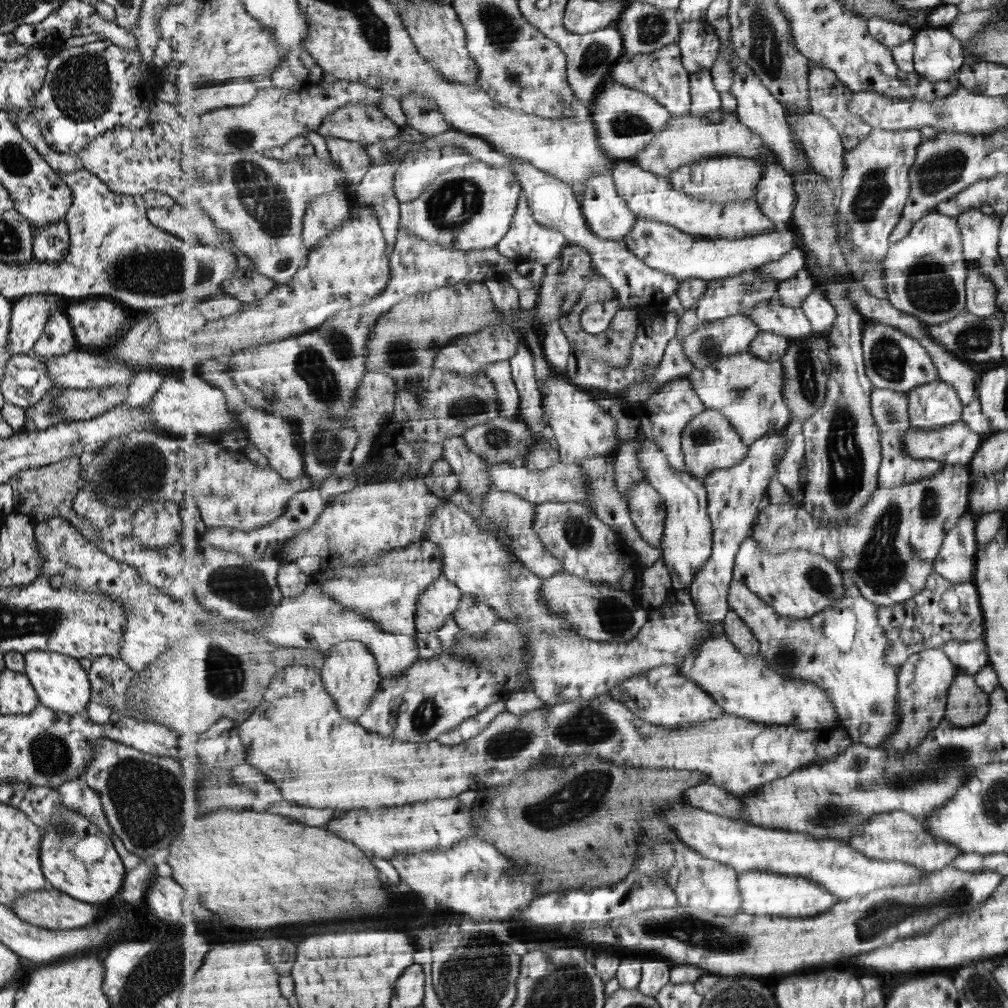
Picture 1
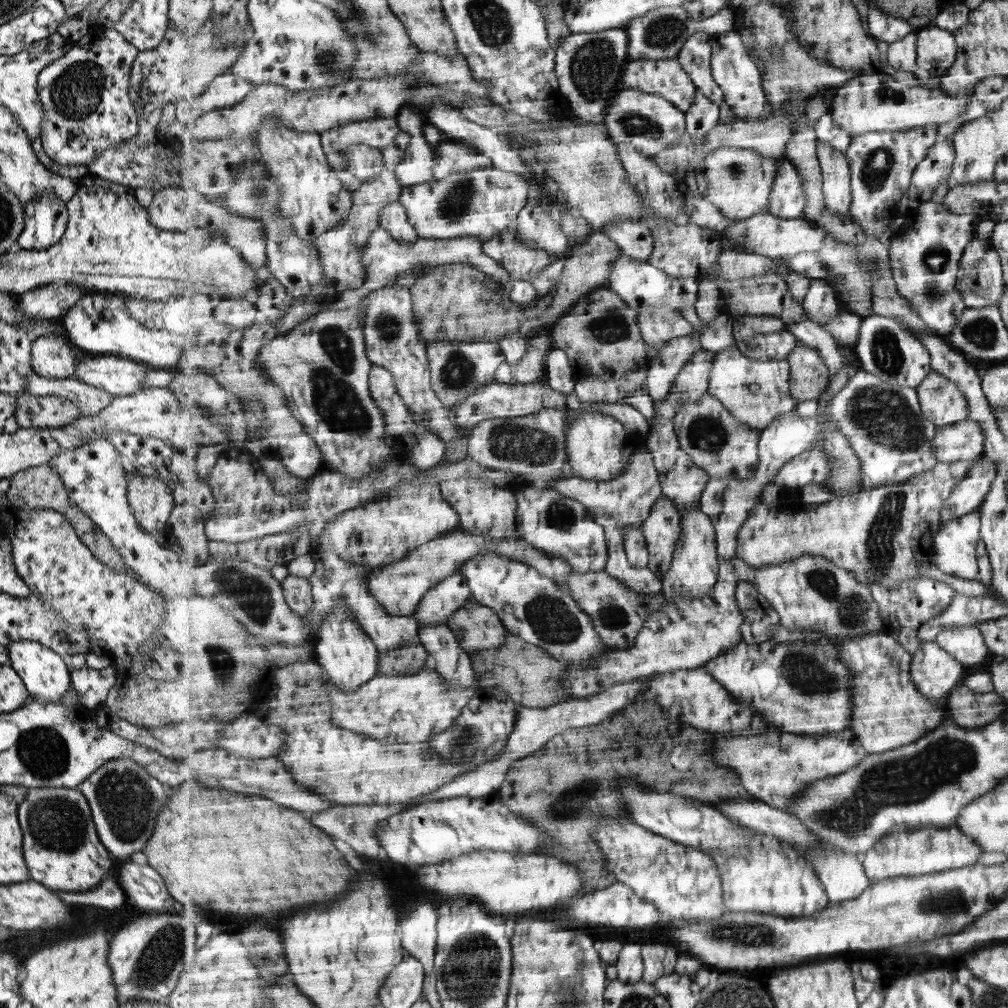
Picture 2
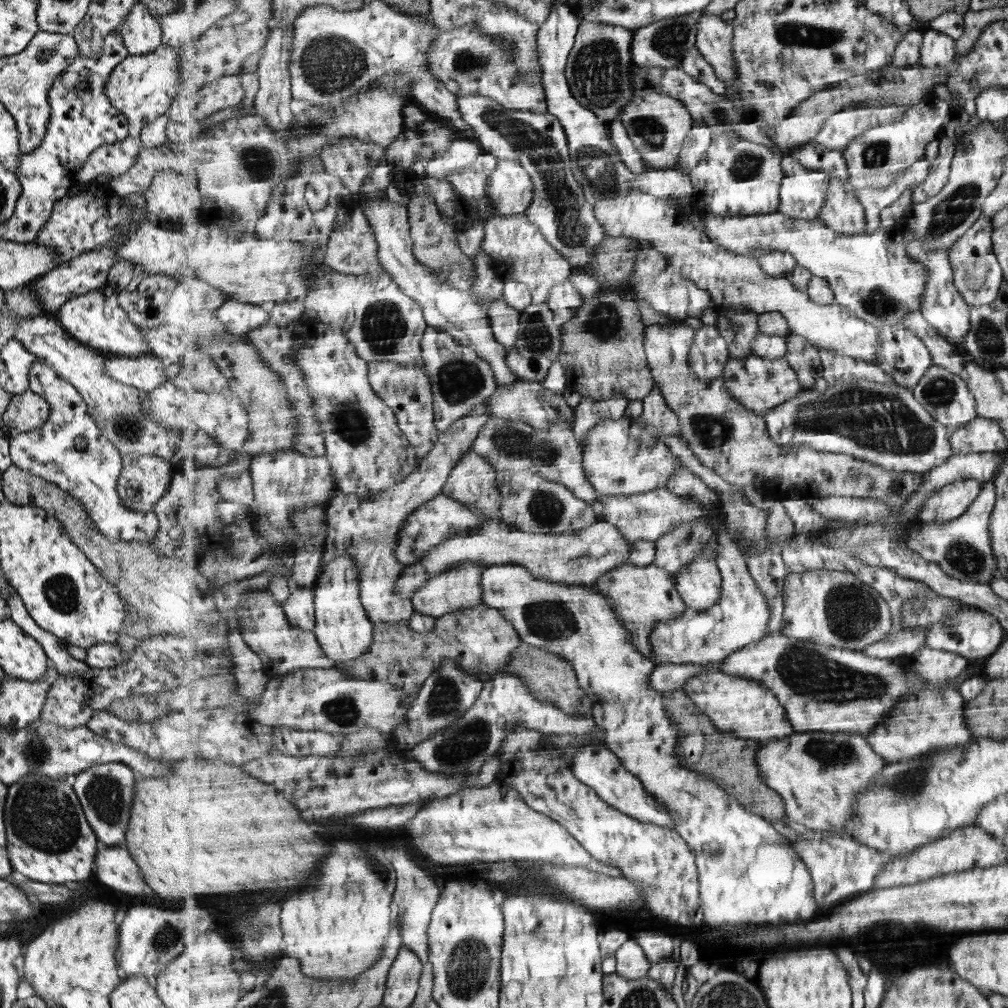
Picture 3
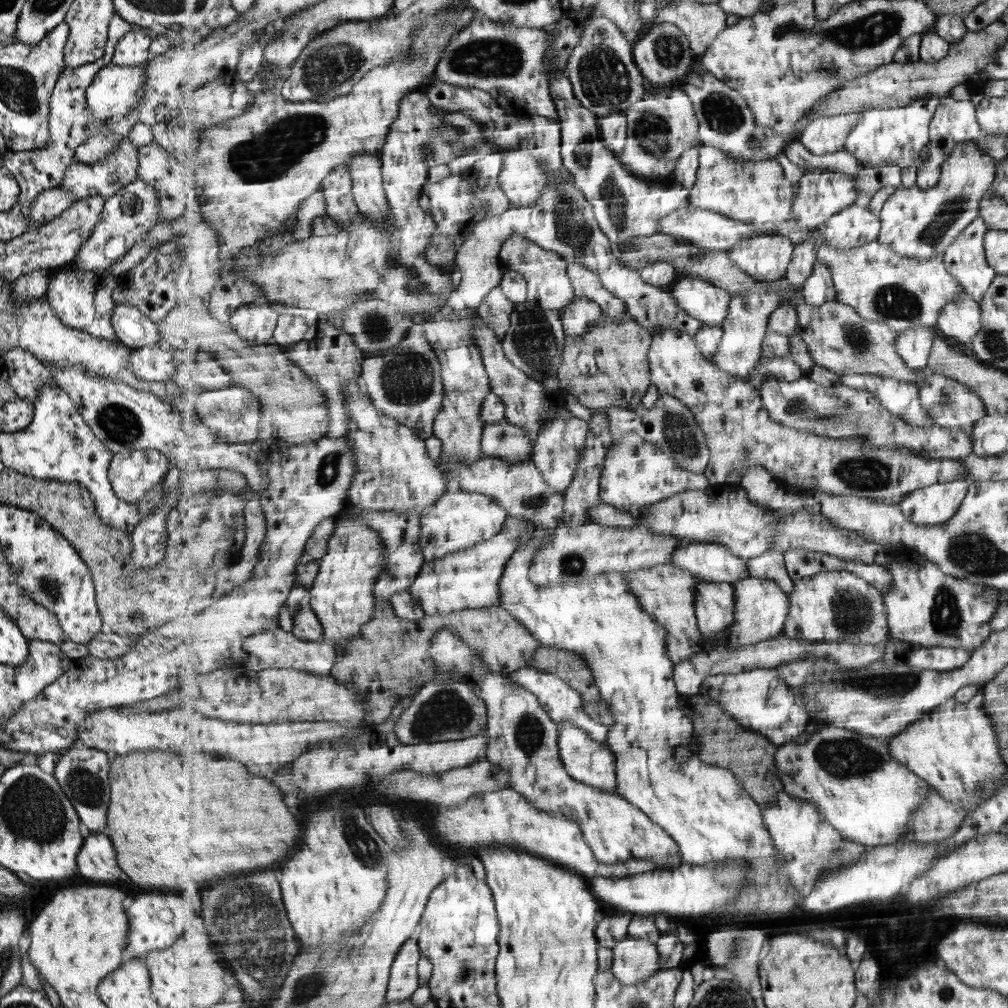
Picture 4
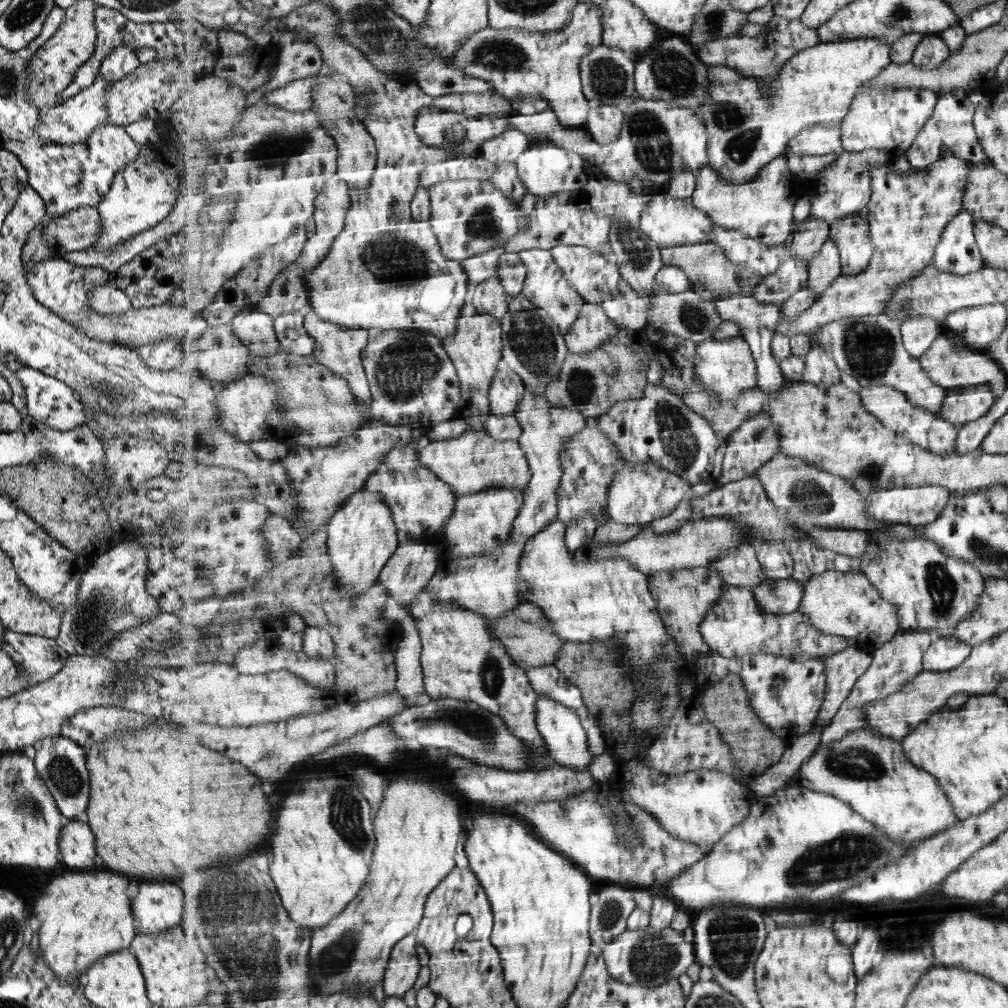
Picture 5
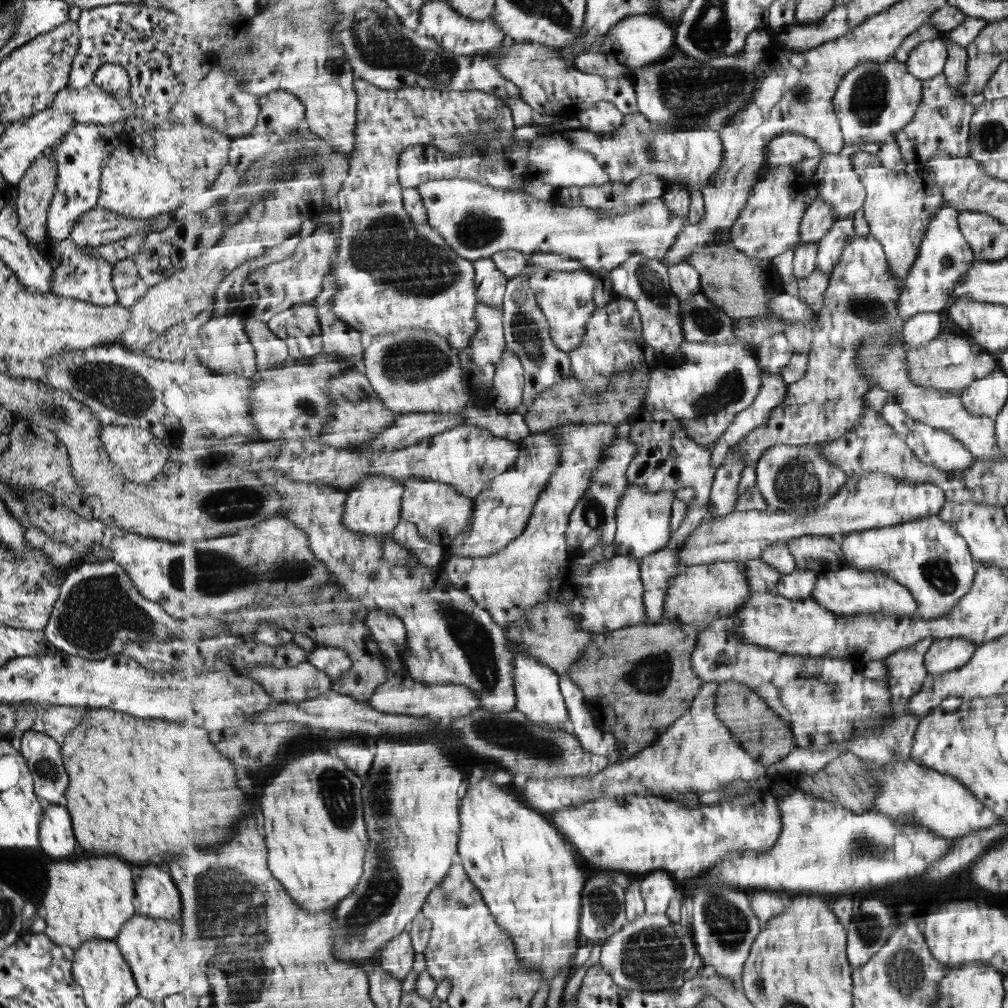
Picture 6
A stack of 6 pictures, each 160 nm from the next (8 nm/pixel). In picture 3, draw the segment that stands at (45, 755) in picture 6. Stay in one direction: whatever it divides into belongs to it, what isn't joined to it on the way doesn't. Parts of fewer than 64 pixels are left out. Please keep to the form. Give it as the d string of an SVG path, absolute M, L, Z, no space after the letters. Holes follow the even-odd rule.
M120 762L92 764L73 776L70 783L96 840L106 846L121 846L134 793L131 767Z

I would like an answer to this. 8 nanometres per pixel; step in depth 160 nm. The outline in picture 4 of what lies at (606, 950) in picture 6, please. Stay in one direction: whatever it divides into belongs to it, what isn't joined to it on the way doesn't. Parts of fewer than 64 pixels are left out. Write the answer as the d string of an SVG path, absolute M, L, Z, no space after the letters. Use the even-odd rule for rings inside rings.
M627 937L613 949L613 974L623 984L637 984L661 970L658 943Z

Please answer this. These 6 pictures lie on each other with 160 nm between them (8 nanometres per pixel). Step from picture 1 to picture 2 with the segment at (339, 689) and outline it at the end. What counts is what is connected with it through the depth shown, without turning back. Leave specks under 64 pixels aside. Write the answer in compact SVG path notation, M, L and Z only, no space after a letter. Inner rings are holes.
M343 601L337 603L331 615L320 628L320 635L317 638L315 652L317 662L324 668L329 681L335 686L343 688L345 692L359 690L372 678L378 676L380 670L380 650L376 641L365 632L365 629L353 620L352 612L348 604Z

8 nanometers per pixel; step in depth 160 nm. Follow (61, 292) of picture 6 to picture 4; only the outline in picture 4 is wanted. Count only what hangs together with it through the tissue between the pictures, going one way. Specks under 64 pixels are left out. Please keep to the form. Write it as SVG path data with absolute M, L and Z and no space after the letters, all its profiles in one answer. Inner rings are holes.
M114 303L111 314L111 328L117 342L132 349L140 346L164 347L156 323L143 316L136 306Z

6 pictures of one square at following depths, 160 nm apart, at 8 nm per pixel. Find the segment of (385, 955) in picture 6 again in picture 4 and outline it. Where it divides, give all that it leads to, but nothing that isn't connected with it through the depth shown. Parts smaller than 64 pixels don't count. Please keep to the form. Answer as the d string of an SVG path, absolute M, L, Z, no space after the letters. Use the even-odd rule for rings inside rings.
M410 938L401 948L393 964L386 996L387 1003L412 998L415 990L421 985L419 968L422 958L418 940Z

